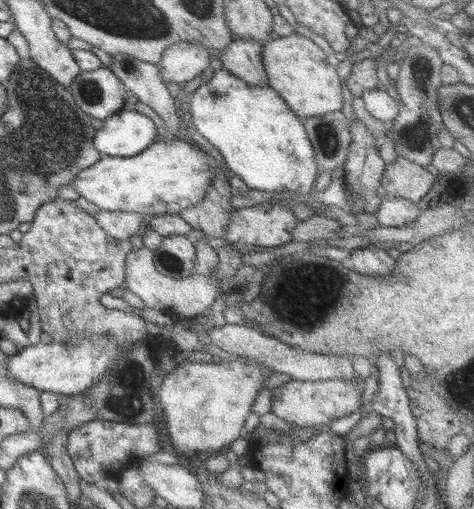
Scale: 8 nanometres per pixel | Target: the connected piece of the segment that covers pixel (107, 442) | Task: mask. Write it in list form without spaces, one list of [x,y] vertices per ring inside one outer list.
[[[93,420],[79,425],[77,429],[68,433],[67,451],[79,479],[107,489],[109,479],[116,482],[121,473],[129,467],[139,465],[146,457],[158,453],[161,448],[160,435],[154,423],[142,425],[128,425],[113,421]]]

